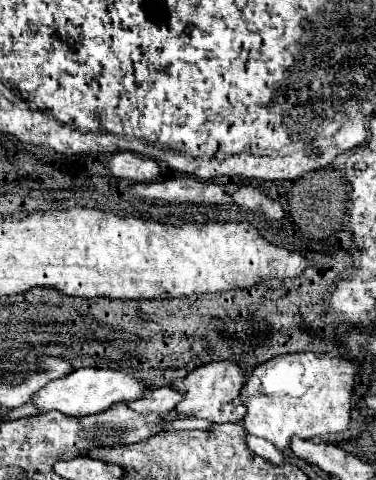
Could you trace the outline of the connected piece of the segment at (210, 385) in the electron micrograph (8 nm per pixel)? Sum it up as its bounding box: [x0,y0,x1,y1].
[174,362,244,422]

